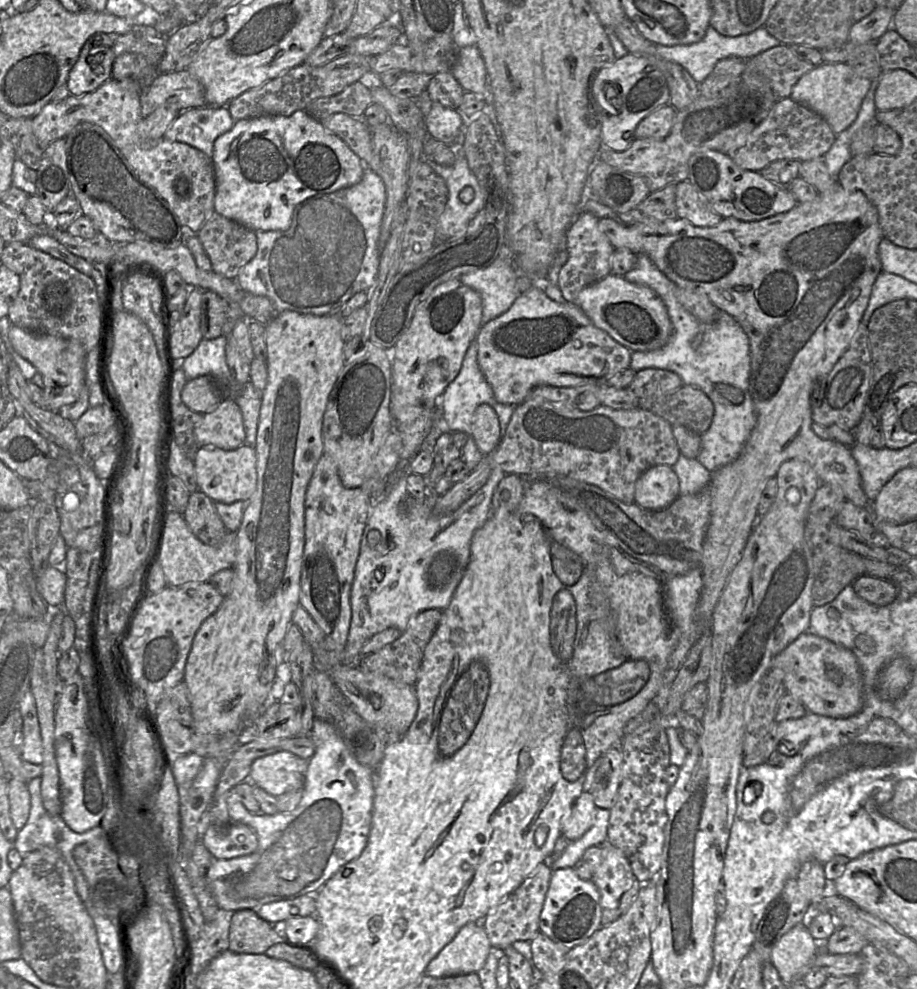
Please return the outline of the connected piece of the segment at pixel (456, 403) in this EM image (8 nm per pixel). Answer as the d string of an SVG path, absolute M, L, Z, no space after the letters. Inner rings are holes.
M474 340L465 355L459 374L454 381L448 385L442 394L439 400L439 410L446 420L450 431L461 431L472 437L474 412L480 405L488 404L497 413L503 434L512 417L515 407L512 405L499 403L495 399L493 390L479 367L477 352L478 346Z

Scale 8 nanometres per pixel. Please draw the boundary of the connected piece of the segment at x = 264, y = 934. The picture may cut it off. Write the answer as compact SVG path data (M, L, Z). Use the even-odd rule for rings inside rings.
M242 909L233 913L228 949L240 954L264 954L271 946L286 942L256 911Z

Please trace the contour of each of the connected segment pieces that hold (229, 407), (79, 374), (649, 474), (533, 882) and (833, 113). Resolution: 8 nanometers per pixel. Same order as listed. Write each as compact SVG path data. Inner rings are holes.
M225 397L214 410L204 414L195 427L195 437L201 447L233 450L245 444L243 415L234 399Z
M16 325L10 327L9 338L15 351L33 364L43 378L45 406L41 406L42 408L58 411L62 406L77 401L85 385L85 350L80 341L56 336L39 335Z
M653 466L635 484L635 504L647 510L664 509L679 496L679 479L671 466Z
M547 862L539 865L521 885L502 900L482 921L493 949L504 950L516 941L532 941L540 932L539 918L552 874Z
M823 63L797 81L792 88L790 98L822 116L837 135L854 122L870 86L869 79L859 76L846 63Z

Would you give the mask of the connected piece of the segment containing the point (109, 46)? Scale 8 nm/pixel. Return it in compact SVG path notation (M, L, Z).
M96 33L84 43L66 82L70 95L82 96L93 92L111 79L117 56L114 35L117 34Z

